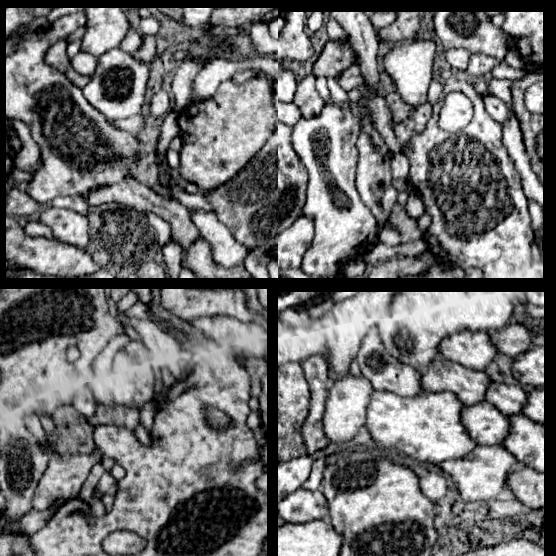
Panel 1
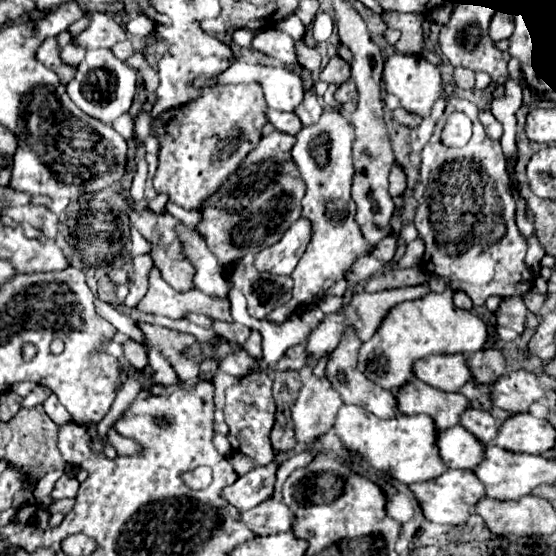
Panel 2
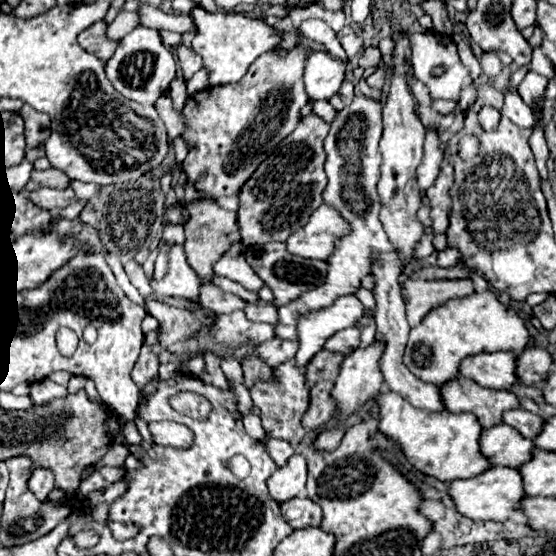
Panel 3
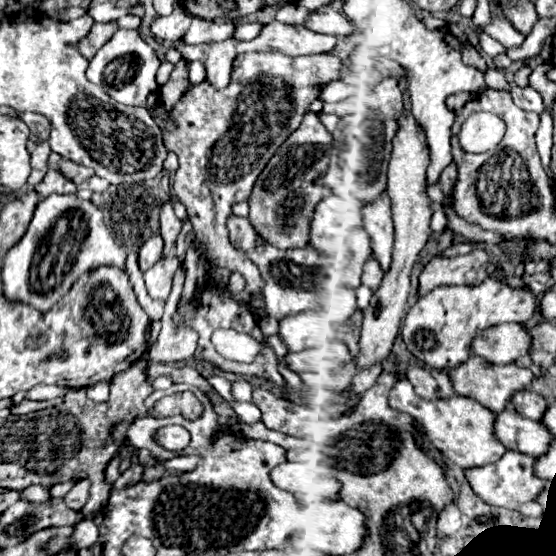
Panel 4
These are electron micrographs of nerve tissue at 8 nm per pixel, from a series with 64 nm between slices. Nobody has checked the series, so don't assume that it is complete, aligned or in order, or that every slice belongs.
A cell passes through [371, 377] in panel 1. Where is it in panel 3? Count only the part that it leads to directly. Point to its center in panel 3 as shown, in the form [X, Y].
[392, 326]

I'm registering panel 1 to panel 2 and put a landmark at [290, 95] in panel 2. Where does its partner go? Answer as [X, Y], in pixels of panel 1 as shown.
[289, 86]

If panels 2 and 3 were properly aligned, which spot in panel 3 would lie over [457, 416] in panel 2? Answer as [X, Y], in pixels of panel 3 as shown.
[494, 414]

